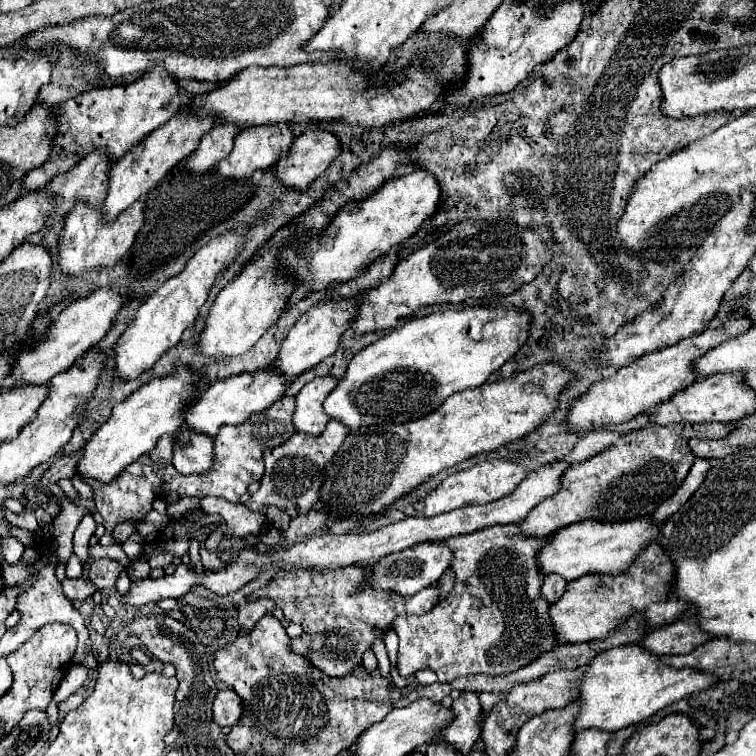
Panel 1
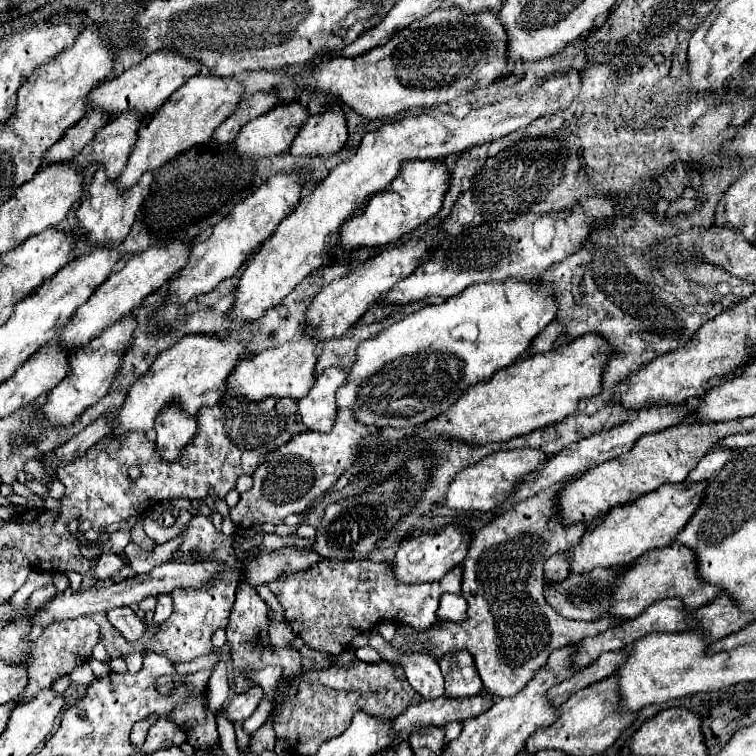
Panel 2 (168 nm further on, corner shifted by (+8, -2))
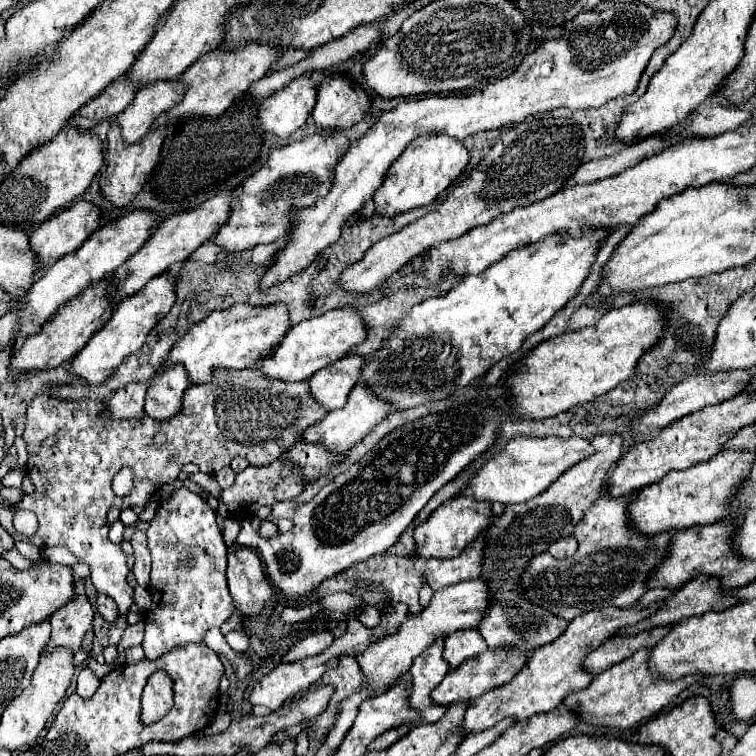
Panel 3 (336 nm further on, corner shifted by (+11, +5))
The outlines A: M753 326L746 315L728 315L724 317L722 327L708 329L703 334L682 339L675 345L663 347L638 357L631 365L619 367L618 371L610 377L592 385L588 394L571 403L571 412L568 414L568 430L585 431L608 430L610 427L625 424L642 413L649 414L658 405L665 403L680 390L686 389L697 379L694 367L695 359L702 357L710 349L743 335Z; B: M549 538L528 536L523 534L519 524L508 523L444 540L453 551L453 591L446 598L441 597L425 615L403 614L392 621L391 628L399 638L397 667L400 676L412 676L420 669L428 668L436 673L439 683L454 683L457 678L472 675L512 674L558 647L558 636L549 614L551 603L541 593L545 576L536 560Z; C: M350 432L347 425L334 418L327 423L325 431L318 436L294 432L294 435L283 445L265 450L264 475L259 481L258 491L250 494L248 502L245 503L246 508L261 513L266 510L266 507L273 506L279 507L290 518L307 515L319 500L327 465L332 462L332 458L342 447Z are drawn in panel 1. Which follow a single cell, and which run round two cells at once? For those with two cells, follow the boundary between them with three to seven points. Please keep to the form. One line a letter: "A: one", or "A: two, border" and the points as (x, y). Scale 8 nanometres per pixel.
A: one
B: one
C: one

